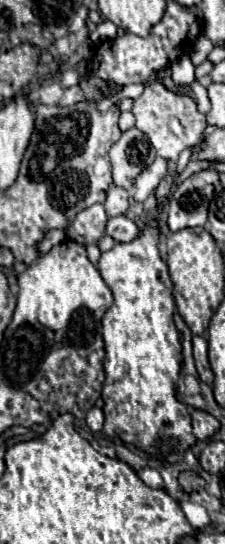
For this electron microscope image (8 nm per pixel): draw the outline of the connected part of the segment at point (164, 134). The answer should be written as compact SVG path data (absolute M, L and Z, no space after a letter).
M160 81L152 83L150 87L146 87L144 93L138 99L134 99L132 113L136 117L136 127L150 137L152 147L156 149L156 155L158 157L164 157L168 161L168 175L160 181L160 185L156 189L158 203L162 207L166 203L166 195L168 195L168 191L170 191L170 187L174 183L178 155L184 149L188 149L188 147L192 147L192 145L198 143L198 139L202 137L202 131L206 127L206 117L202 113L198 113L196 103L194 103L192 97L180 95L180 93L172 93Z

